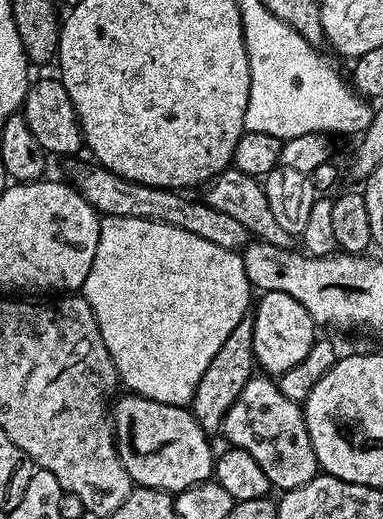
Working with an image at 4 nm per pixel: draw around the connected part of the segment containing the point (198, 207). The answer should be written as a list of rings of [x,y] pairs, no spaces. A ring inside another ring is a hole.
[[[72,158],[67,161],[68,176],[73,188],[90,206],[95,208],[101,217],[117,216],[118,218],[142,218],[150,222],[162,222],[166,226],[174,226],[178,230],[187,230],[189,234],[198,234],[198,238],[206,238],[206,242],[214,242],[214,246],[222,246],[235,252],[243,249],[250,237],[246,226],[235,218],[222,214],[222,210],[214,210],[203,198],[191,200],[191,195],[171,188],[146,186],[142,182],[134,182],[114,174],[101,164],[89,162],[87,159]]]

